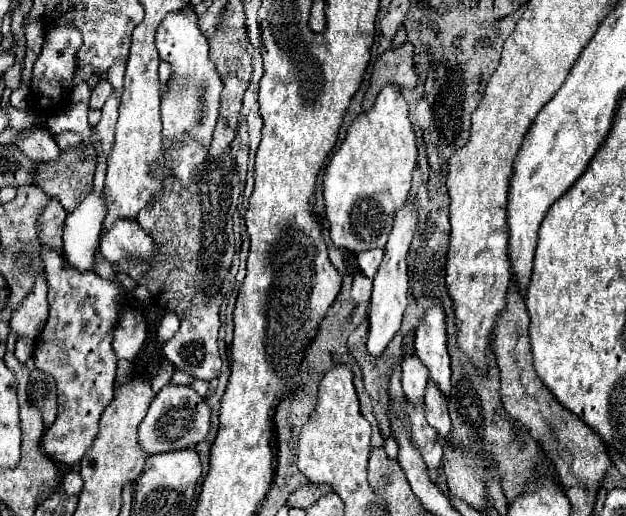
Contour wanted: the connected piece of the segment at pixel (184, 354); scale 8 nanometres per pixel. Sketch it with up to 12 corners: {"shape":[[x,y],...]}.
{"shape":[[195,294],[163,354],[181,372],[211,382],[221,374],[219,306]]}

